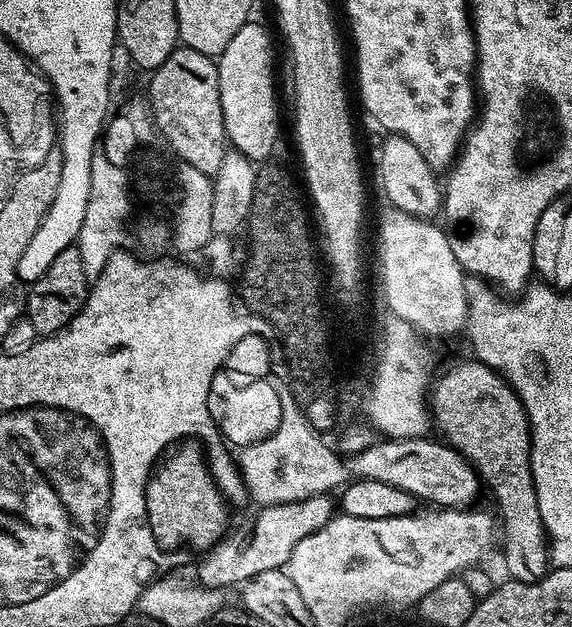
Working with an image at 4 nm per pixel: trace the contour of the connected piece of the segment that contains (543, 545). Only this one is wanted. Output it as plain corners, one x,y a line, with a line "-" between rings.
475,360
469,362
456,362
440,379
433,381
430,386
430,418
436,426
440,429
439,437
446,440
447,444
455,449
462,457
476,470
479,474
479,479
485,487
492,489
492,494
496,497
496,502
500,505
499,517
502,519
502,542
504,538
504,566
508,569
507,577
517,582
537,582
543,578
550,569
550,543
547,533
544,529
544,521
542,520
542,512
538,512
538,500
534,492
534,476
532,475
532,444
531,444
531,428
528,424
528,414
524,410
522,400
516,395
516,390
504,379
503,374
498,371
490,369
486,364

